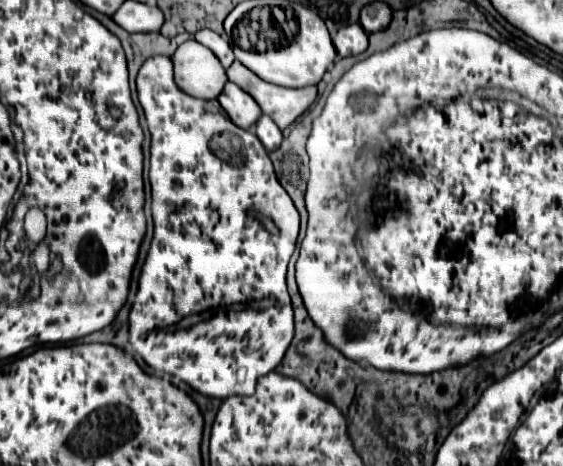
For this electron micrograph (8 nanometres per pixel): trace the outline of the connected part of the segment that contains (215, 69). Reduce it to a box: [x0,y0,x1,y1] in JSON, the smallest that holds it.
[173,40,227,100]

